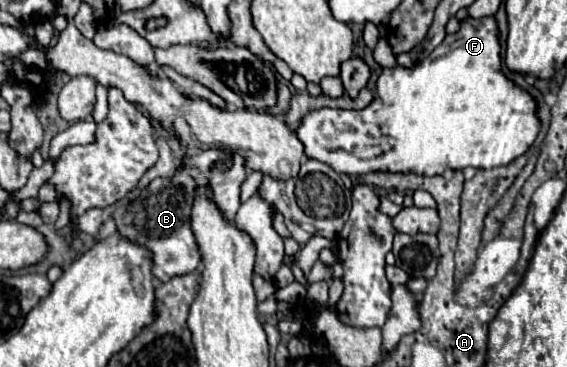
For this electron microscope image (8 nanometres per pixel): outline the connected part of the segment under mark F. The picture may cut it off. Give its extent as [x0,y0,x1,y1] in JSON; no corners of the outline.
[297,18,541,176]

